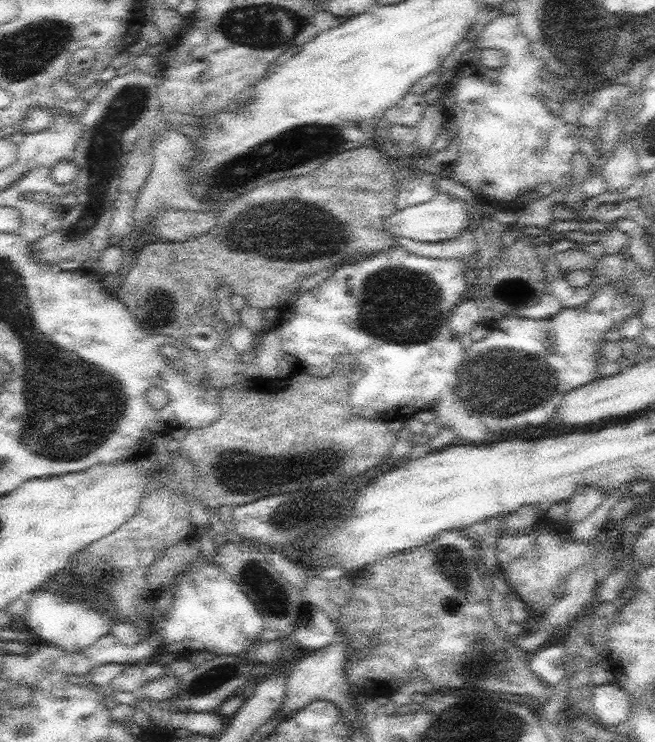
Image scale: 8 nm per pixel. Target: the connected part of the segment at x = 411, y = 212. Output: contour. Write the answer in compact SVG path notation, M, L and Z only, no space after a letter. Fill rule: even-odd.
M439 190L439 194L429 198L429 202L425 202L425 204L417 204L417 206L397 210L393 216L389 216L387 224L383 224L383 230L389 236L403 236L403 238L411 238L413 242L425 242L425 244L453 240L453 238L461 236L461 232L465 232L465 234L471 232L469 218L467 218L465 212L467 210L465 210L463 200Z

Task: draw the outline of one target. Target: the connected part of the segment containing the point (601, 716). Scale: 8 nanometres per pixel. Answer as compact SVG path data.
M611 680L601 686L591 688L591 698L585 702L585 706L597 716L597 722L603 726L617 726L621 724L629 714L629 694L623 686L617 684L617 680Z

